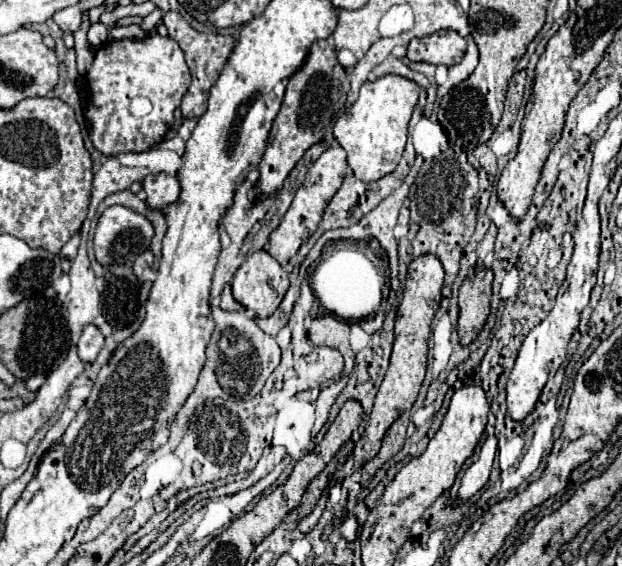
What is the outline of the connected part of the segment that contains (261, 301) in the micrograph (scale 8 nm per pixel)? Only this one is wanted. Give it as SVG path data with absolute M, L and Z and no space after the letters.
M254 251L242 265L240 269L236 271L234 279L232 279L232 295L234 299L244 305L246 309L254 311L260 319L272 315L280 301L284 299L286 291L290 287L290 281L288 281L288 273L280 267L280 263L266 251Z

